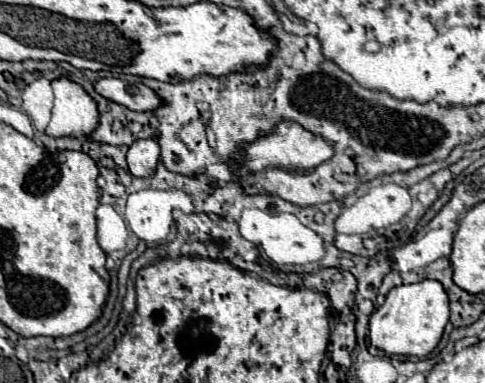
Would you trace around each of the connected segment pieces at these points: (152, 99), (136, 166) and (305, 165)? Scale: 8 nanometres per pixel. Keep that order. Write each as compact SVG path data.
M108 77L96 83L96 91L102 97L120 103L132 111L156 111L158 107L162 107L162 97L144 83L128 83L124 79Z
M138 139L128 147L128 171L134 177L152 177L160 157L160 147L154 139Z
M280 123L274 135L260 135L258 141L246 143L244 165L250 171L260 171L264 167L284 167L284 169L312 169L322 161L332 157L332 145L312 133L304 131L298 123Z

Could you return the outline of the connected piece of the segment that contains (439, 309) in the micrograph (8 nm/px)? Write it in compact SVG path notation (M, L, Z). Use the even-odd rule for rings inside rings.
M424 279L412 285L400 285L390 289L386 301L372 313L368 337L370 343L384 353L390 355L414 355L426 357L440 341L444 327L448 323L450 309L448 309L448 295L442 283L434 279Z

